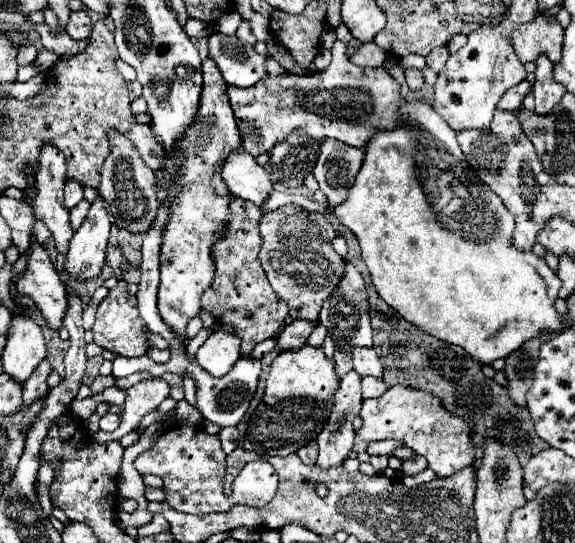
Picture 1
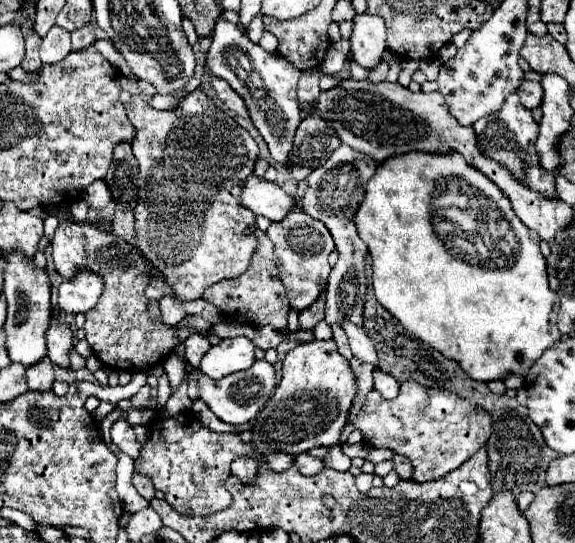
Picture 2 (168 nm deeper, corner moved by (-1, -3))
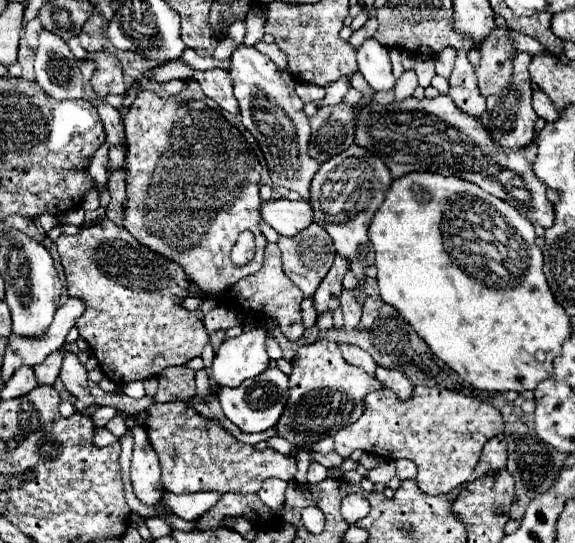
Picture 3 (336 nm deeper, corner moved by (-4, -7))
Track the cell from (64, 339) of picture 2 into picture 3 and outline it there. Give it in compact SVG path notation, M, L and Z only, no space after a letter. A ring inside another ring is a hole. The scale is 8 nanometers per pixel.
M74 354L64 356L64 364L62 364L62 372L60 372L60 380L64 382L66 390L76 398L76 412L84 414L86 408L94 406L96 400L92 398L92 394L88 392L88 378L86 378L86 368L78 362L78 358Z

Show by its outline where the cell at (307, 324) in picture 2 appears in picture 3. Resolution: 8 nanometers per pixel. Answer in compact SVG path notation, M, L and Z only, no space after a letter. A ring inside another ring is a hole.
M336 254L336 260L334 260L330 272L324 276L318 290L314 292L314 302L316 302L318 314L338 308L340 292L342 292L342 278L346 272L348 272L348 260L340 254Z

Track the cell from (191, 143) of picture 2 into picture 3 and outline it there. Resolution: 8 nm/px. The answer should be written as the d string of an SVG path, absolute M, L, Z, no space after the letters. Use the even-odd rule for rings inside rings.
M140 90L132 108L128 110L126 114L126 120L124 120L124 126L126 126L126 162L124 162L124 168L126 168L126 200L124 200L124 228L136 238L140 240L140 244L152 248L154 252L160 252L162 256L168 256L172 260L176 260L178 264L182 264L186 276L190 278L192 284L196 284L202 292L206 294L218 294L218 292L224 292L228 288L232 288L238 280L254 274L256 270L260 270L260 264L262 264L262 256L264 256L264 248L266 248L266 238L264 234L260 232L260 162L256 158L256 154L252 152L250 144L244 140L244 136L238 132L238 128L234 128L220 112L208 108L204 102L170 102L170 100L164 100L160 96L156 96L154 92L150 90ZM244 230L250 230L254 234L254 244L256 244L256 254L254 258L244 264L244 266L236 266L232 264L230 260L230 252L238 240L238 234L244 232Z

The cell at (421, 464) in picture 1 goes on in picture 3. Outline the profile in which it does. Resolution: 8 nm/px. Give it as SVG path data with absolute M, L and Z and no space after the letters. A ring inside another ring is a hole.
M398 460L398 462L396 462L396 476L398 476L400 480L414 478L414 476L416 476L416 466L414 466L410 460Z

